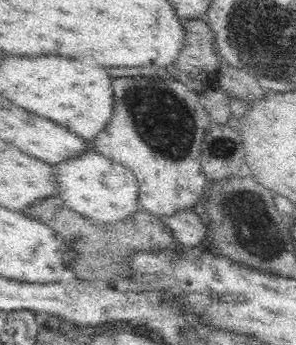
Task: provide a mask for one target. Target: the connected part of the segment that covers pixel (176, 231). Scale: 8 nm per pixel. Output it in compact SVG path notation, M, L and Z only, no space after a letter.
M196 209L160 218L163 218L163 223L167 225L175 241L184 247L194 247L208 241L207 227Z

